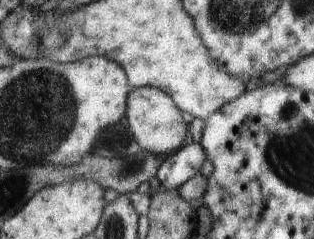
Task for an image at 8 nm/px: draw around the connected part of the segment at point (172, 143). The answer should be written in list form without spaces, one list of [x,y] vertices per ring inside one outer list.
[[[152,86],[133,87],[128,100],[127,121],[140,149],[153,155],[169,156],[183,145],[187,135],[187,125],[175,101],[167,92]]]

